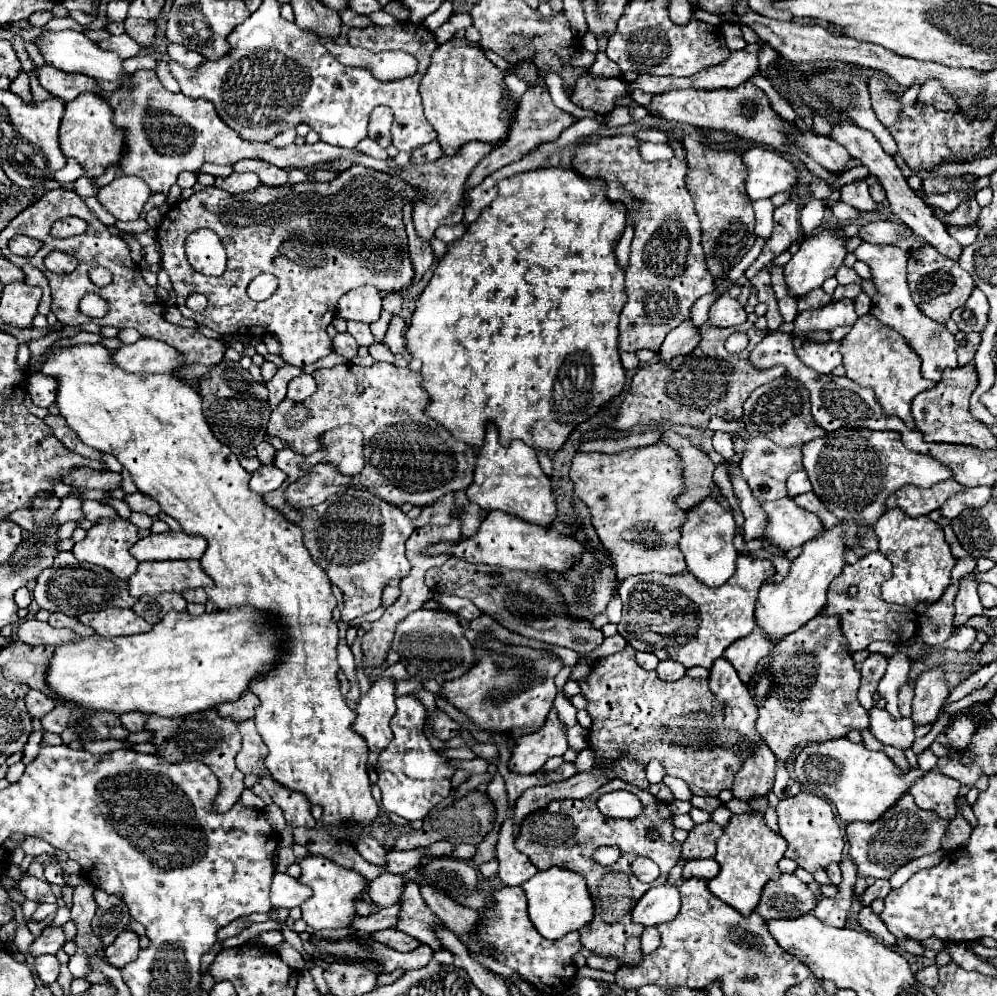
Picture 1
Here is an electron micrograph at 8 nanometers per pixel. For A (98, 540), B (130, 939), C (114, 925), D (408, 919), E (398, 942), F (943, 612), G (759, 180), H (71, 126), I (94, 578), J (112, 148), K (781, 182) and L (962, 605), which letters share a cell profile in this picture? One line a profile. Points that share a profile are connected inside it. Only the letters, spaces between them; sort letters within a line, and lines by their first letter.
A
B
C
D
E
F
G K
H J
I
L

